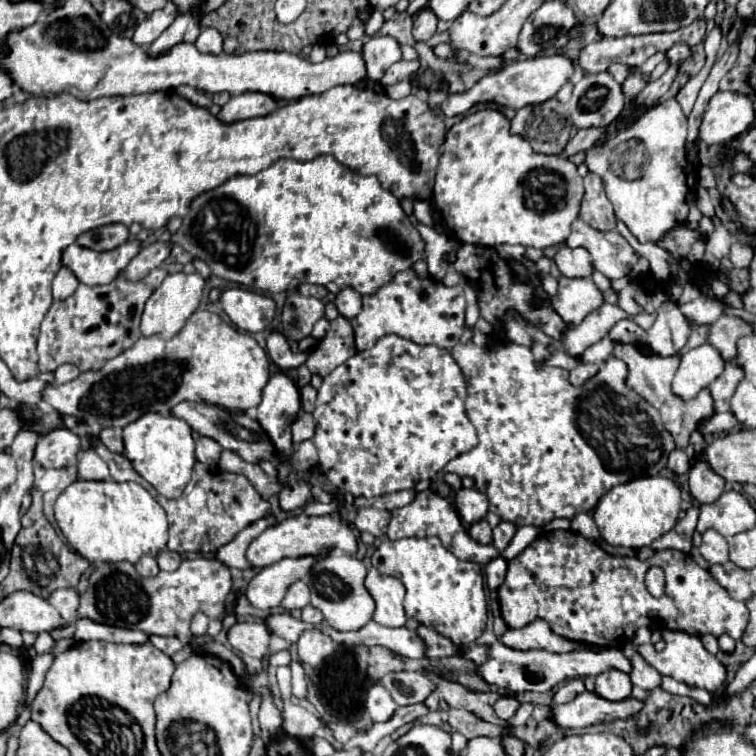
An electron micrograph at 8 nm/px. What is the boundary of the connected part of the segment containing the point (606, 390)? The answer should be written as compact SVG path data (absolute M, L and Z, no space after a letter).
M458 343L452 349L452 357L468 381L466 415L476 429L478 445L452 459L444 467L444 473L474 479L476 489L488 495L490 511L498 513L500 521L510 521L516 527L534 525L542 529L554 519L574 519L578 513L592 511L596 499L612 485L658 475L666 467L668 453L664 451L664 439L658 429L646 421L650 419L646 411L640 409L640 405L646 403L638 395L624 397L616 391L624 389L626 377L624 363L616 363L620 359L608 359L590 381L574 387L564 375L558 375L558 371L536 363L530 347L518 343L504 343L496 349Z

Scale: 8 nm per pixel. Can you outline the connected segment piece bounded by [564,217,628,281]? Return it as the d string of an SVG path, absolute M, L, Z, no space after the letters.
M578 217L564 245L584 247L592 255L594 271L612 281L628 273L628 243L618 231L596 231Z

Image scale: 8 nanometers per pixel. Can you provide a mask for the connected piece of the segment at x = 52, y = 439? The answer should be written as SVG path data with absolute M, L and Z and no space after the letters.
M56 427L42 435L34 447L34 459L44 469L66 467L80 449L80 437L64 427Z

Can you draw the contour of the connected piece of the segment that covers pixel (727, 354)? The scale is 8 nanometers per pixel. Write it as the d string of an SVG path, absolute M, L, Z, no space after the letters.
M722 315L718 321L714 321L710 325L708 343L724 361L732 361L736 357L738 339L744 335L750 335L750 333L752 333L752 325L748 325L736 317Z

